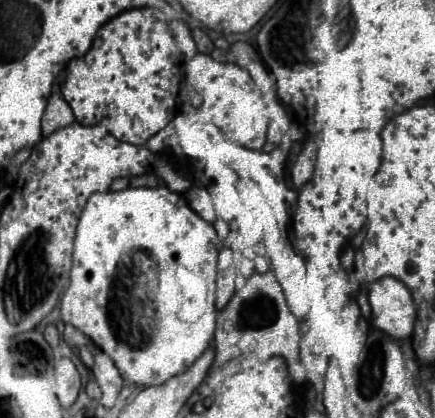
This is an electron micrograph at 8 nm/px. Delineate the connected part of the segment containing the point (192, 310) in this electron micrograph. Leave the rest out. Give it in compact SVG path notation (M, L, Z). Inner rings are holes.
M164 186L158 188L124 188L118 192L96 192L94 196L90 196L88 204L82 210L80 222L78 222L78 232L74 234L72 240L72 264L68 270L68 278L66 278L66 286L64 292L60 294L60 312L62 312L62 322L72 324L74 328L78 328L82 334L86 334L102 352L106 352L112 362L116 364L118 372L132 384L140 384L140 386L160 386L166 380L170 380L172 376L178 376L182 372L186 372L210 346L214 340L214 328L216 328L216 260L218 260L218 250L216 250L216 242L218 242L218 234L214 230L214 226L206 220L202 220L190 206L186 196L176 194ZM144 258L148 258L152 264L152 282L146 280L144 276Z

